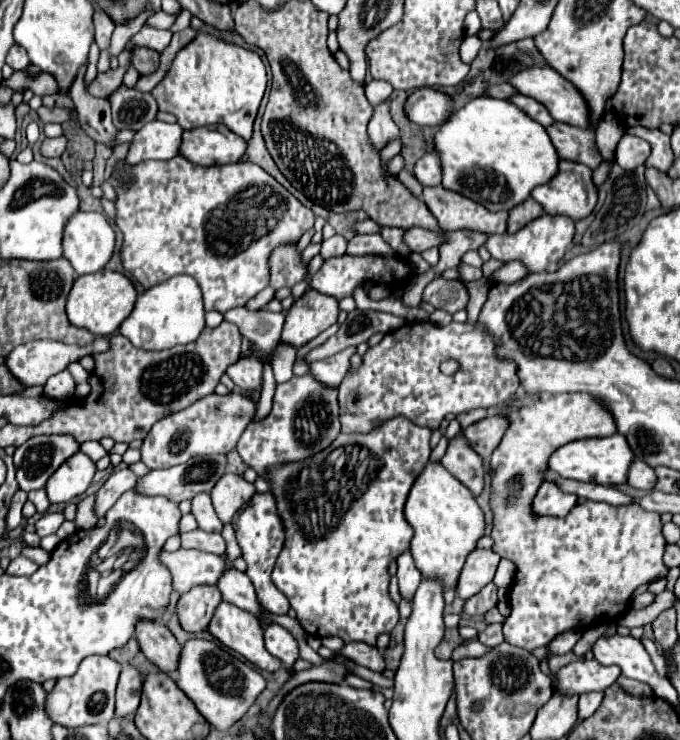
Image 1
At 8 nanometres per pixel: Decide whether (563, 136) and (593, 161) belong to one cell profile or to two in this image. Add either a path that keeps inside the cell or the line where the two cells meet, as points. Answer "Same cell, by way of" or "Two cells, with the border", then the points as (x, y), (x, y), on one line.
Same cell, by way of (586, 142)

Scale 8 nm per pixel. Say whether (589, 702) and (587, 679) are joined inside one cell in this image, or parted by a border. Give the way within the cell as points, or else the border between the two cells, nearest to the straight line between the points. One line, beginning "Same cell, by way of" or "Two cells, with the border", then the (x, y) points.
Two cells, with the border (579, 695), (585, 694), (586, 692), (605, 691)

